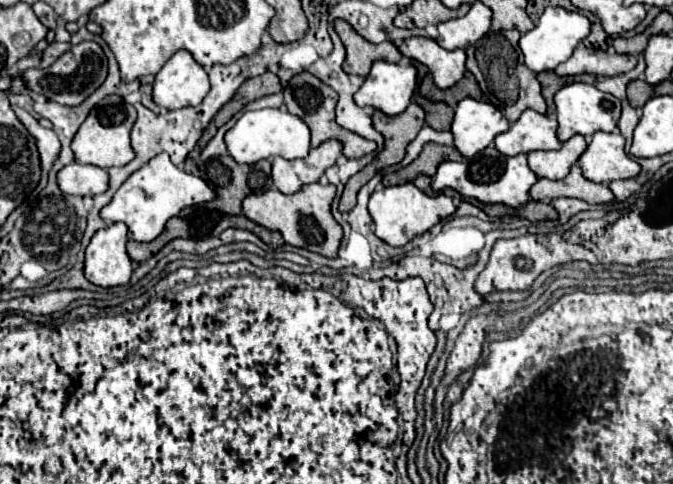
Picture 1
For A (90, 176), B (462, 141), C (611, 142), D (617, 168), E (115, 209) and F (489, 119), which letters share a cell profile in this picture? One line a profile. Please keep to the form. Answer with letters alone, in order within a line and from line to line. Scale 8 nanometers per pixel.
A
B F
C D
E

